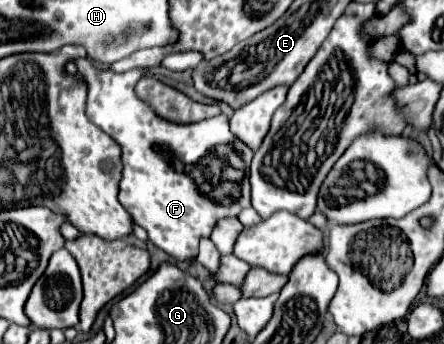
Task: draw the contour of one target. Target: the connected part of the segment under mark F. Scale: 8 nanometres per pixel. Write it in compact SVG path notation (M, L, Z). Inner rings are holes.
M75 58L79 74L83 74L89 86L87 116L103 132L107 132L123 148L123 180L119 184L119 202L131 214L133 222L147 230L149 240L165 250L169 256L181 262L193 262L199 254L199 240L211 236L217 220L227 216L239 216L243 208L251 206L251 185L249 166L253 152L237 142L229 130L229 120L225 114L215 118L195 122L189 126L169 124L153 114L153 110L135 98L135 82L145 76L145 68L133 68L123 74L109 70L97 70L87 58ZM219 144L231 144L239 148L243 162L247 166L241 183L239 200L227 206L217 206L213 200L199 192L197 184L187 176L187 168L197 164L211 148Z

